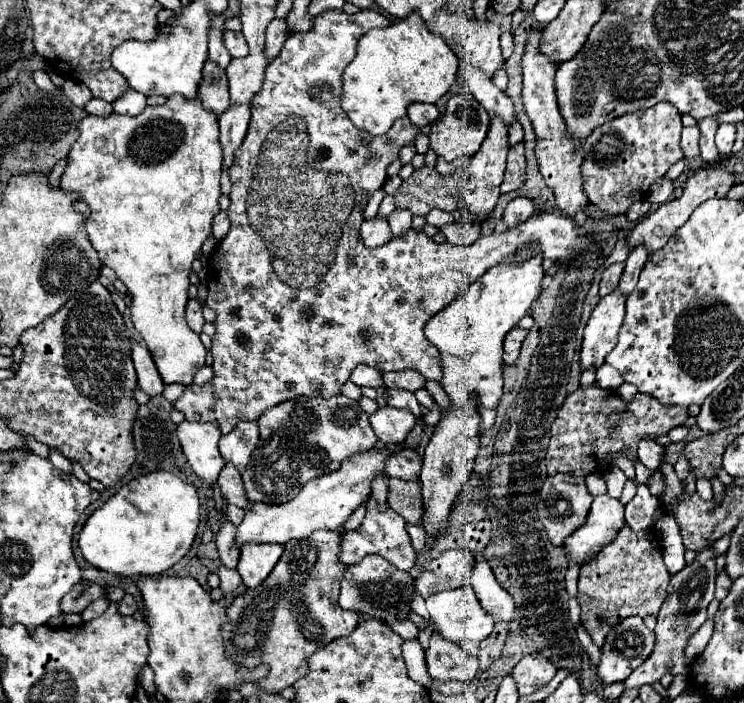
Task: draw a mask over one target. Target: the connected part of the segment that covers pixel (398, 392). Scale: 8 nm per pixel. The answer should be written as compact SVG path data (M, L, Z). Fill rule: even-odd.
M385 389L385 393L387 393L387 405L391 405L391 407L405 407L415 417L421 417L419 403L417 403L413 393L409 393L405 389Z

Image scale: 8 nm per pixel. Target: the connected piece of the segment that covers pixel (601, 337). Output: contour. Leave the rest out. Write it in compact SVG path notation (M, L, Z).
M615 289L611 295L601 297L601 301L595 305L583 335L583 349L581 349L583 369L603 365L607 353L615 347L617 333L625 317L625 301L627 297L619 289Z

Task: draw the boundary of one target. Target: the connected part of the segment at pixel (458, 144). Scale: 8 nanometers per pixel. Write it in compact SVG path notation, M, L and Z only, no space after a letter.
M465 91L465 93L457 93L453 97L449 97L447 101L447 111L437 123L431 125L431 133L429 133L429 141L431 141L431 149L443 157L445 161L453 161L457 157L473 157L479 149L479 145L483 143L485 135L487 135L487 129L489 129L489 115L487 111L483 109L483 105L473 97L471 91Z

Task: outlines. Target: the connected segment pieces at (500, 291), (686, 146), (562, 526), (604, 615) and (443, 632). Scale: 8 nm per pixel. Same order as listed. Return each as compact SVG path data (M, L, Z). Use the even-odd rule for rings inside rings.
M541 253L525 261L523 265L499 263L491 267L477 283L473 283L465 295L457 295L449 307L439 311L425 325L425 337L439 349L441 357L441 387L449 395L454 408L463 405L475 394L477 403L495 409L503 395L503 339L527 315L531 303L541 293Z
M685 127L681 133L681 149L687 159L699 155L699 131L697 127Z
M561 473L547 477L541 489L541 501L537 505L537 513L541 523L545 525L549 541L557 547L565 545L565 539L573 535L581 525L585 525L591 503L593 503L593 495L587 491L585 479L573 479L573 475L561 475Z
M625 525L615 537L615 541L605 545L595 555L593 561L581 567L577 599L581 605L583 627L601 647L609 629L621 623L623 619L631 615L639 615L639 617L657 615L657 611L661 609L667 597L665 589L669 585L669 579L671 575L663 563L655 529L645 529L635 533L629 525Z
M465 583L463 587L451 589L451 591L441 591L435 593L433 597L427 599L427 611L433 619L433 625L437 629L437 633L451 641L451 643L461 643L461 641L483 641L485 637L489 637L493 633L493 625L495 621L491 619L491 615L479 605L477 595L471 587L471 583Z

